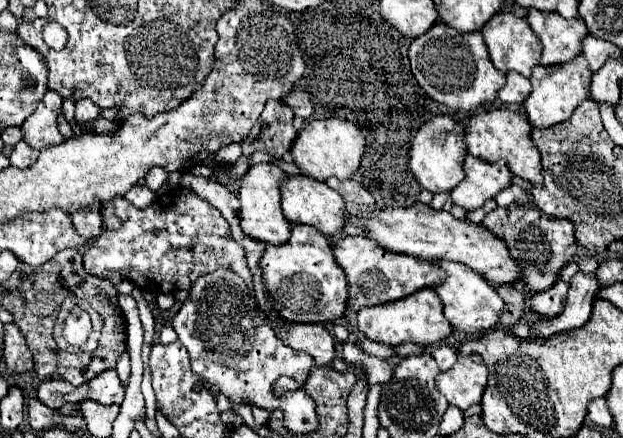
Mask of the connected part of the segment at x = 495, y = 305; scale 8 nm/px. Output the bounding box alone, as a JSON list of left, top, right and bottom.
[435,259,503,333]

